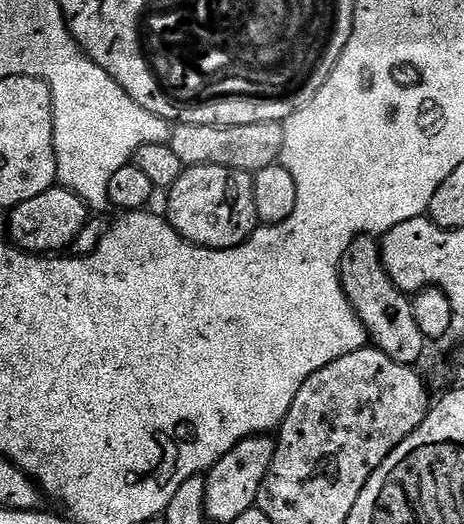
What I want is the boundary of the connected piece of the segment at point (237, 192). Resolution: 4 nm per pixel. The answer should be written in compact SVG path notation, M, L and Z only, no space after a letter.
M190 165L184 173L167 190L168 213L166 219L192 245L204 245L207 249L233 249L248 240L250 234L258 228L254 211L254 191L252 190L253 174L234 171L230 167L213 165Z

